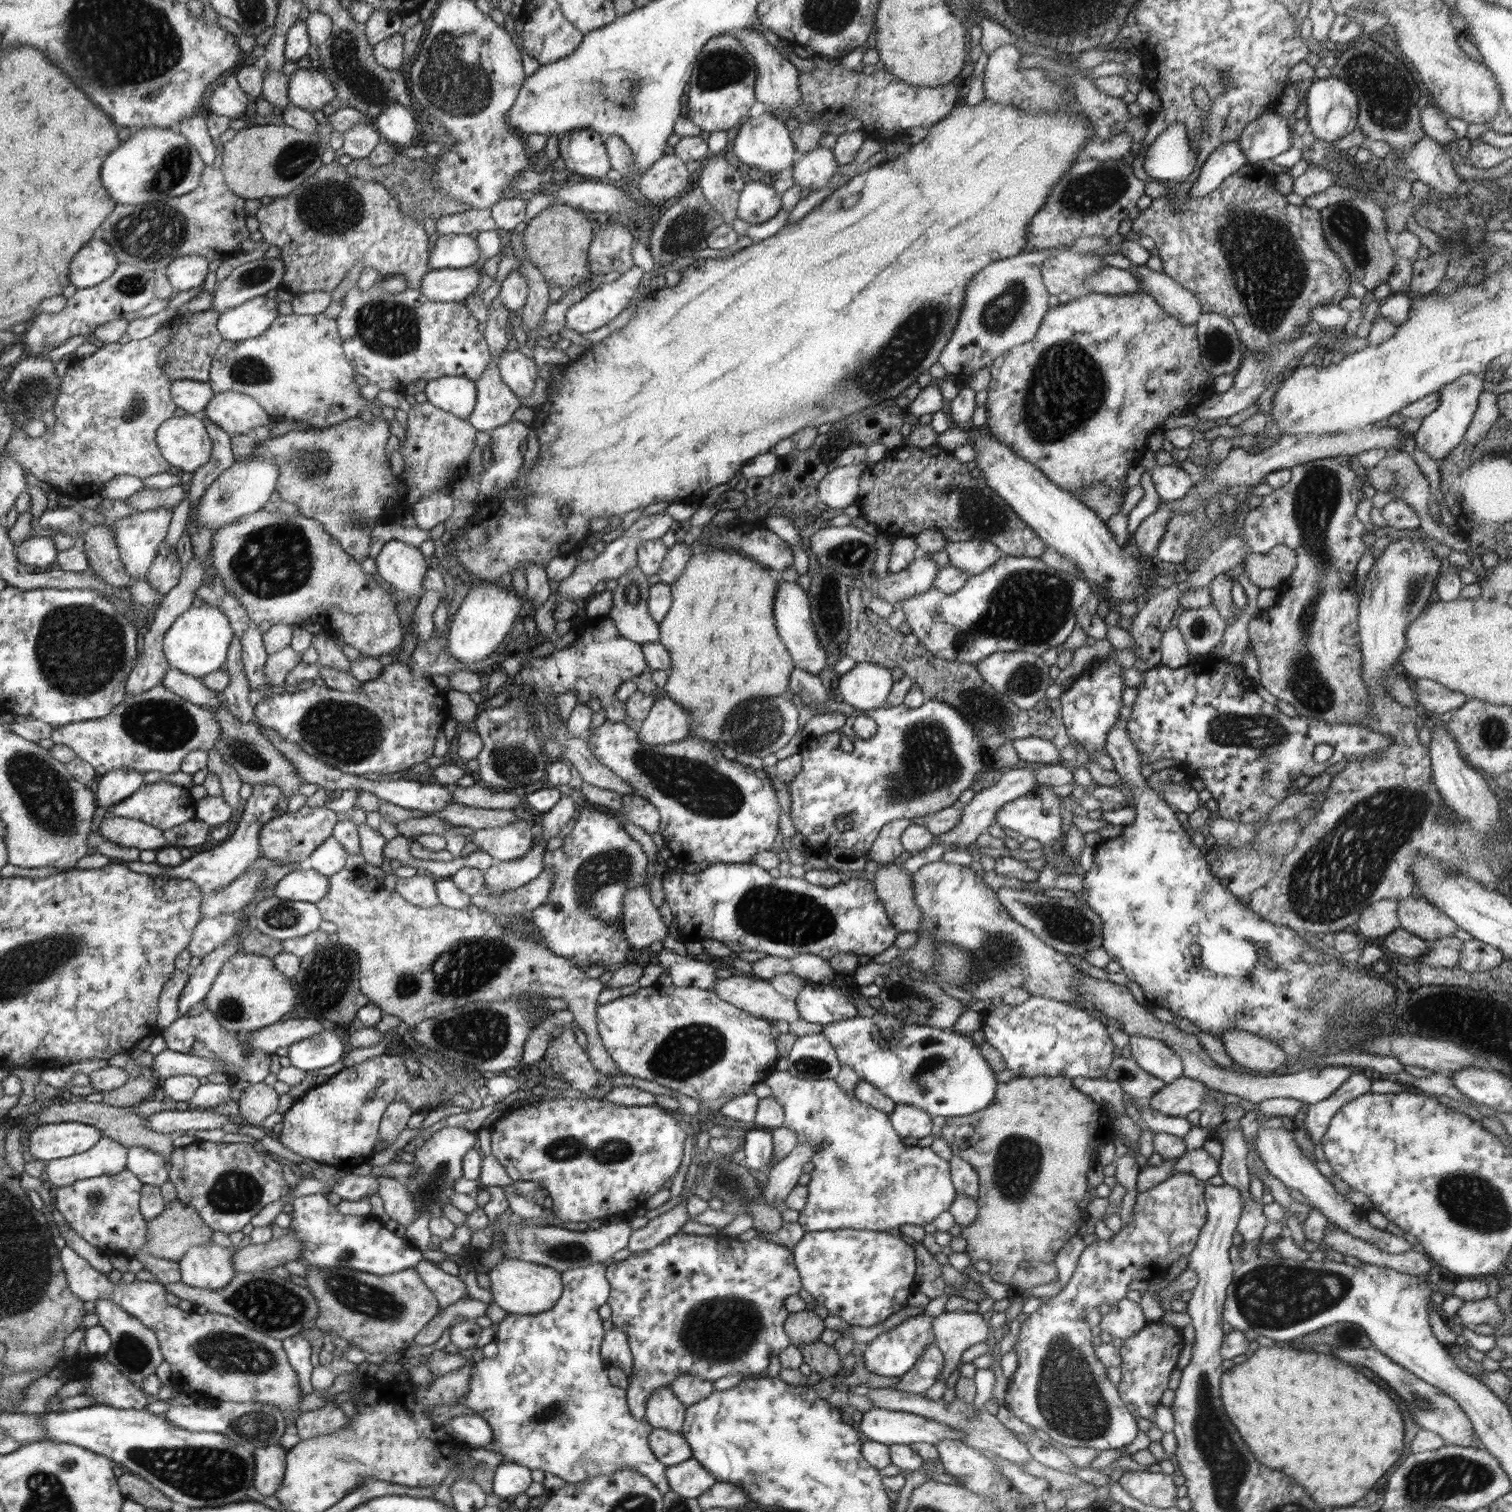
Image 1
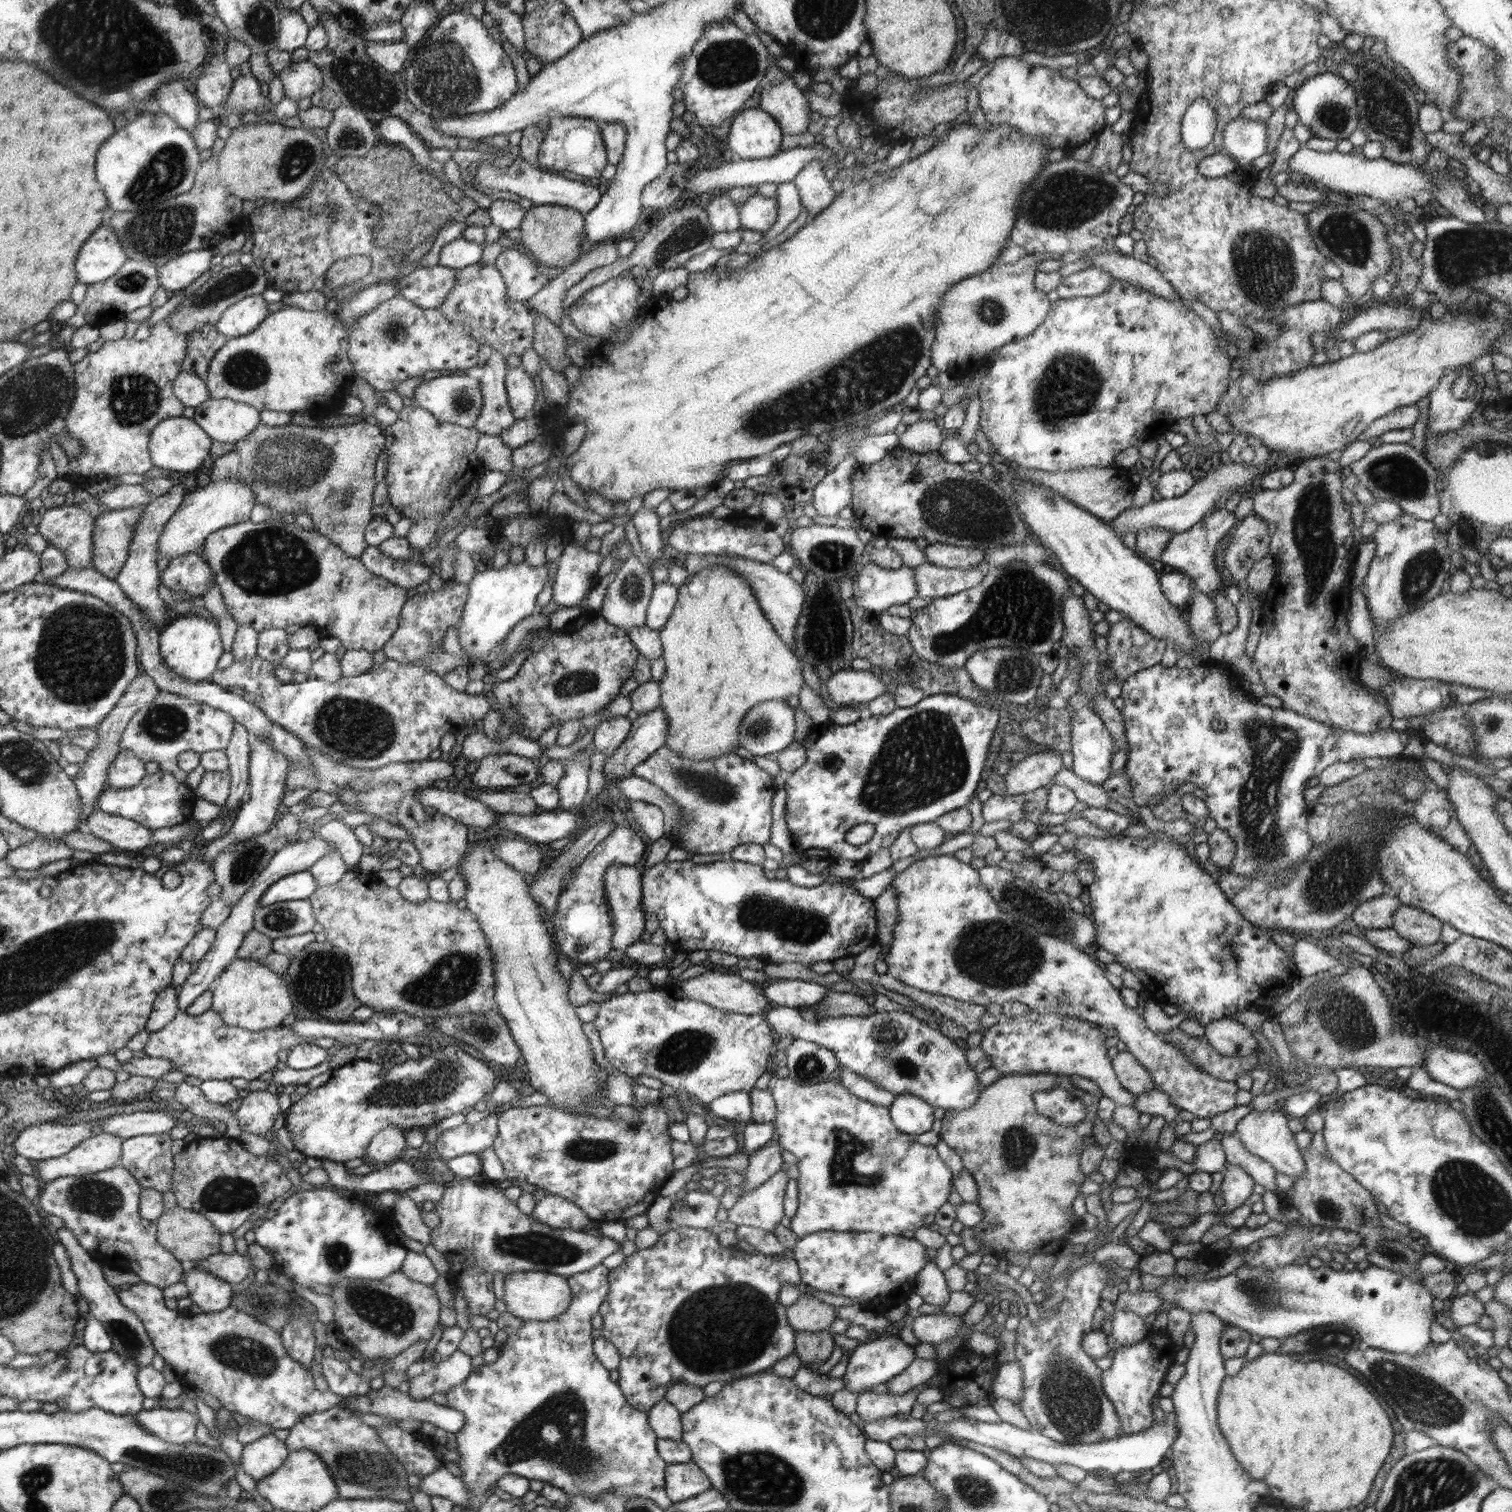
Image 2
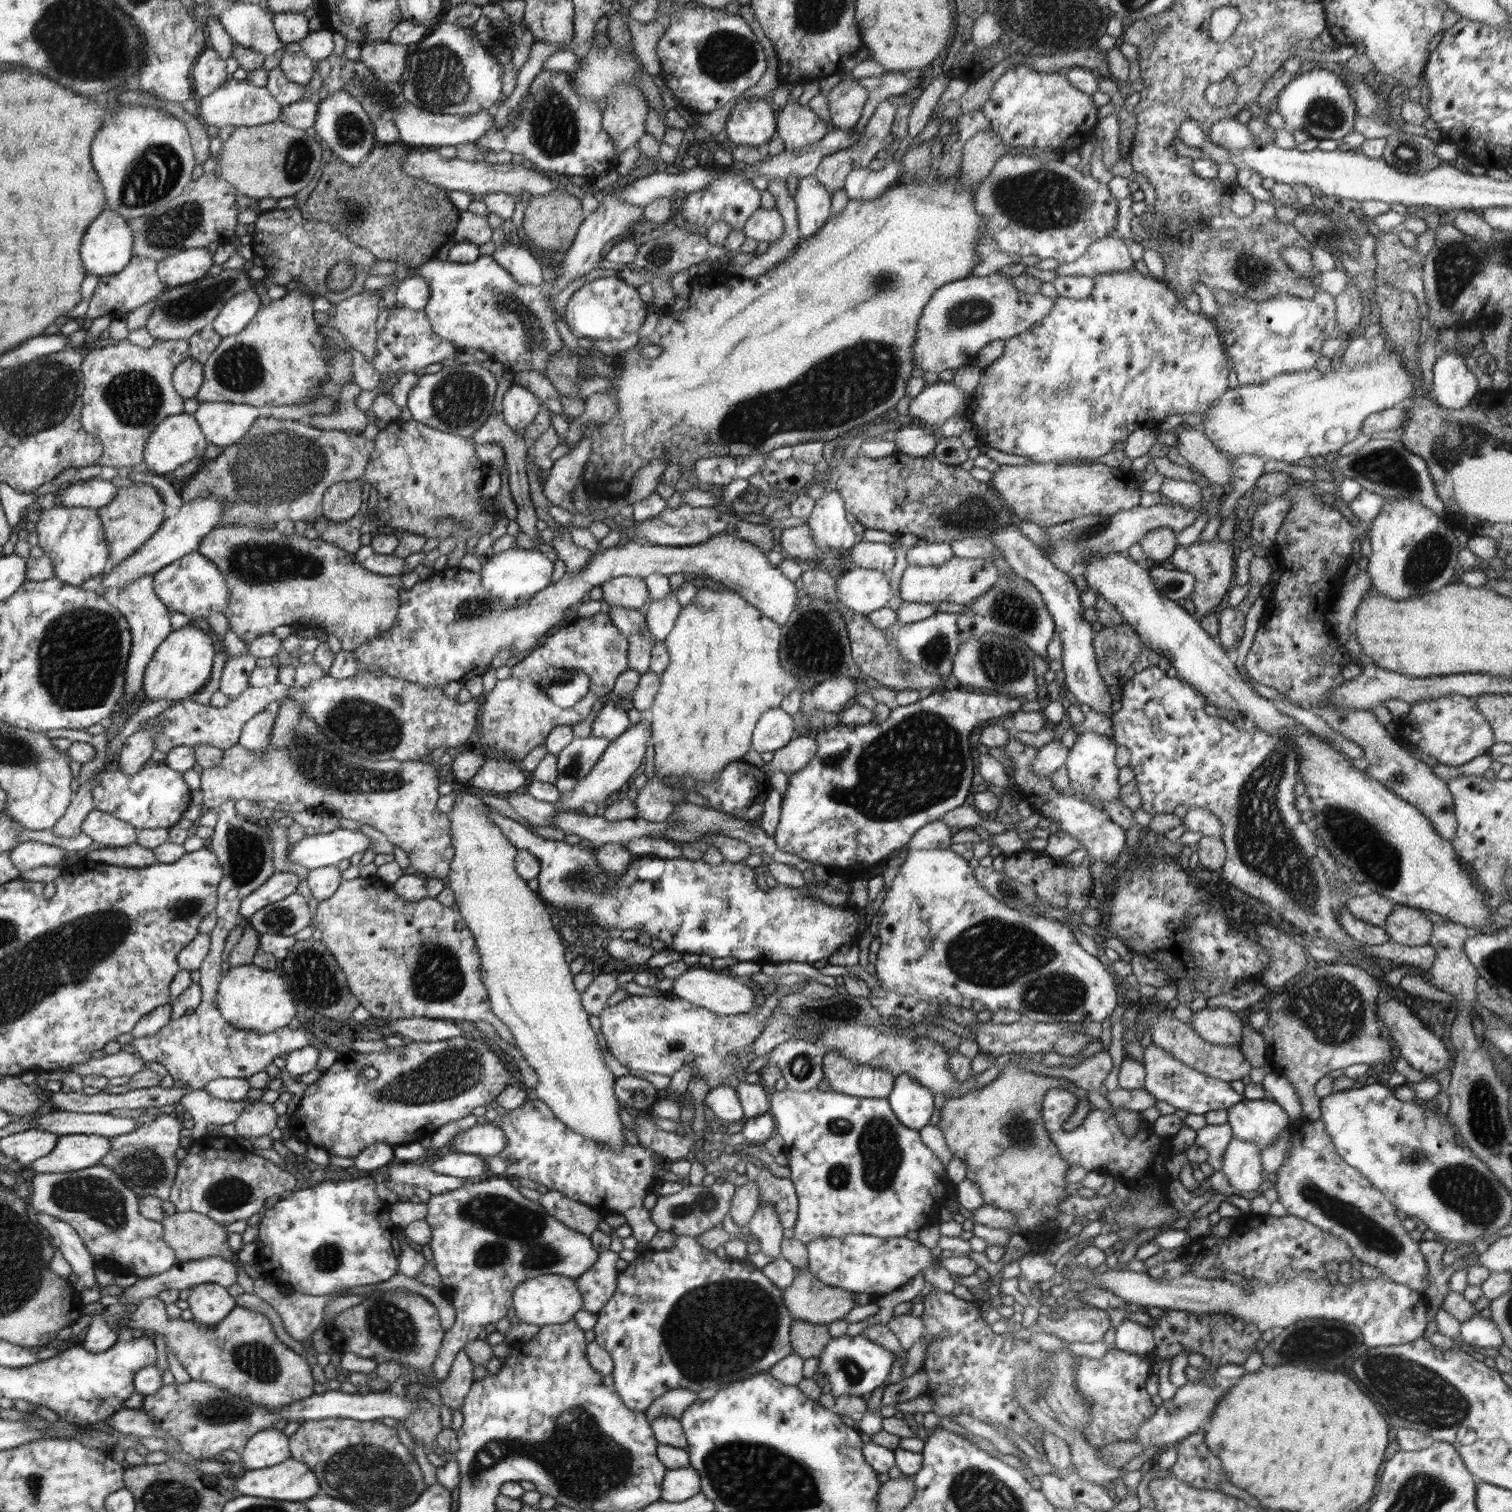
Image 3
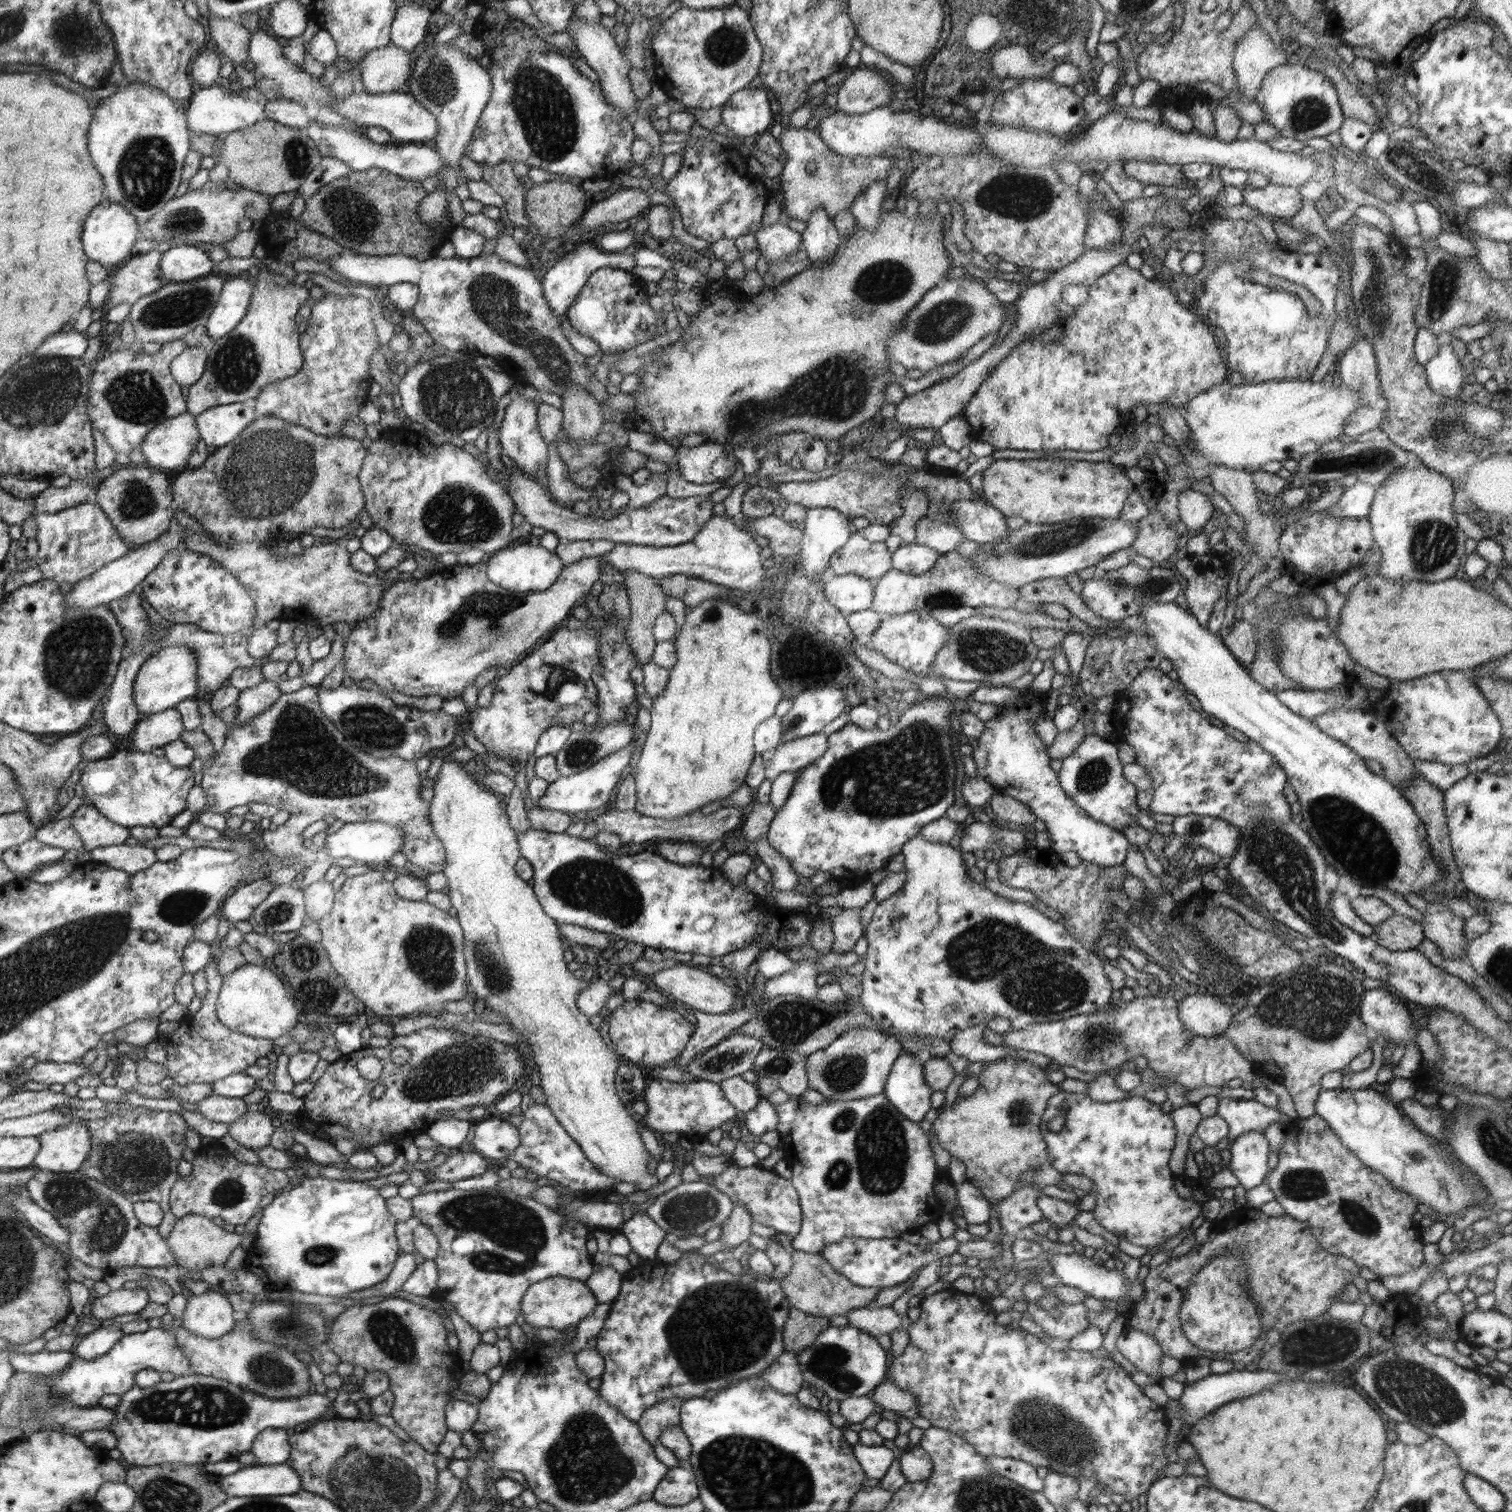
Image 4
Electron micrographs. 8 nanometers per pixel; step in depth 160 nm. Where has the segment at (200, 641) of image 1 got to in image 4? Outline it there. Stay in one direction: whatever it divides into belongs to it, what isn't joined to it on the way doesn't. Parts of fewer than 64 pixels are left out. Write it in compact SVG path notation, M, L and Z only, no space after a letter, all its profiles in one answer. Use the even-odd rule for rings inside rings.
M169 644L150 655L134 680L134 701L142 717L176 708L186 699L192 699L199 686L198 657L190 646Z

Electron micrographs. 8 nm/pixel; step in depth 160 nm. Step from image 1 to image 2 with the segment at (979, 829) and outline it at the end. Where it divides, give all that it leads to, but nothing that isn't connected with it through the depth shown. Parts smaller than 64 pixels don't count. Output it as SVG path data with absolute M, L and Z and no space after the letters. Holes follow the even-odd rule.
M1044 750L1025 757L1005 774L1007 795L1034 792L1052 784L1055 774L1064 768L1062 757L1052 750Z

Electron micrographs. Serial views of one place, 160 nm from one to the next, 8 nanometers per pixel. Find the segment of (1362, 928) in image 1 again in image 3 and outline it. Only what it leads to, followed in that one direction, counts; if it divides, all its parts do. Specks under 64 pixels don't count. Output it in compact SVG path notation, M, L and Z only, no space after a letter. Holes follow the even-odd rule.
M1377 892L1350 897L1344 904L1344 908L1347 908L1356 918L1381 927L1384 926L1395 907L1396 904L1392 900Z

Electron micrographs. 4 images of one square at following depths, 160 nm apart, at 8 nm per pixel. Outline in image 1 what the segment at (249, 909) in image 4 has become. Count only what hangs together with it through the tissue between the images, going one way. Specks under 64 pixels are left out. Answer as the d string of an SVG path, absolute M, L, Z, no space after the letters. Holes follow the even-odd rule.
M307 866L296 868L273 887L273 896L282 900L314 903L323 899L330 886L329 877Z

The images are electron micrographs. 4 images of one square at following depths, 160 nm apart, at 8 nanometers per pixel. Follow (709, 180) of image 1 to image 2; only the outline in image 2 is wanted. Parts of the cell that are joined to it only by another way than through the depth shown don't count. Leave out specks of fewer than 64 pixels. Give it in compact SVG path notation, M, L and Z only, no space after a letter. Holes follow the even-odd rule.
M722 190L720 195L712 196L706 206L706 213L714 233L733 232L741 229L739 209L730 201L729 190Z

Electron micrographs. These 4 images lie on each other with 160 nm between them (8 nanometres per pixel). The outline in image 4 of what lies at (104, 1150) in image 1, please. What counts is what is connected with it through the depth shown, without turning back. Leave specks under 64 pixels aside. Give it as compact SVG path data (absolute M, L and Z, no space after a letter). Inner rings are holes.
M68 1123L37 1137L43 1148L38 1152L34 1164L42 1171L77 1172L93 1149L91 1131L80 1123Z

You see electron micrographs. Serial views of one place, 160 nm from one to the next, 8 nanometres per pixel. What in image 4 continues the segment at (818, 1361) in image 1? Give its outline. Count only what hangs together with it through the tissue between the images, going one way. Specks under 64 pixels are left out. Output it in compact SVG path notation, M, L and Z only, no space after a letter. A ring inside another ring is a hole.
M791 1307L783 1328L783 1342L786 1344L786 1350L795 1353L810 1346L817 1334L830 1325L830 1318L812 1316Z

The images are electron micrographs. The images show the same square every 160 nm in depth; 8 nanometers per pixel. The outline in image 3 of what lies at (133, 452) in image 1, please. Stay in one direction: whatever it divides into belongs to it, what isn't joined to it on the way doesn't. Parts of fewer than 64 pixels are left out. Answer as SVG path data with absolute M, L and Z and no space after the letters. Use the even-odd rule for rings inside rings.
M128 340L115 345L94 347L85 351L82 371L86 379L83 393L82 423L87 431L95 434L103 443L103 456L94 466L114 468L133 467L143 462L143 452L148 437L168 417L182 414L182 395L175 389L173 374L180 362L191 356L187 341L156 341L150 348L136 346Z

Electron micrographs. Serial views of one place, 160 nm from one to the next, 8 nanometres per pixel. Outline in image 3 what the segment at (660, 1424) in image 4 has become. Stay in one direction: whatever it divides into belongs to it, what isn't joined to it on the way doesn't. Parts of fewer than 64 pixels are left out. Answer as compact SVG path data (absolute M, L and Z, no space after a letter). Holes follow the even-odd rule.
M685 1388L668 1390L644 1413L650 1422L665 1415L671 1415L672 1418L679 1419L696 1400L699 1400L698 1393L694 1390L686 1390Z

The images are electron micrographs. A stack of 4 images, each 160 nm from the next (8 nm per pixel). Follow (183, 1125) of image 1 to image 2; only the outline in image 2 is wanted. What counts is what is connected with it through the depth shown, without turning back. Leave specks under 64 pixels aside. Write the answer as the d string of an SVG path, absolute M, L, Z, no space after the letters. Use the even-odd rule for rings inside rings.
M137 1111L120 1113L101 1120L103 1132L123 1139L170 1132L178 1118L163 1111Z

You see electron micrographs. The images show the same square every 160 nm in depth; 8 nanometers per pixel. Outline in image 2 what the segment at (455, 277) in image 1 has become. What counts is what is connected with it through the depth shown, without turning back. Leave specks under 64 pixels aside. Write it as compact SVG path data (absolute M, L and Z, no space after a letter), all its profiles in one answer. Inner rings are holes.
M443 265L420 267L395 283L400 296L424 309L436 309L455 285L456 274L458 271Z

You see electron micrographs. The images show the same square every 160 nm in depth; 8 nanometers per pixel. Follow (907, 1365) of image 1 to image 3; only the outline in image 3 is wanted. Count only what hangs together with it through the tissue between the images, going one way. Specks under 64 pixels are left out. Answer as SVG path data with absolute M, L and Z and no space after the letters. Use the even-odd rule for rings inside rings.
M862 1335L832 1337L824 1350L818 1356L818 1374L823 1374L826 1382L830 1384L831 1394L835 1398L839 1396L869 1397L870 1392L882 1387L884 1380L890 1374L892 1362L894 1362L894 1351L892 1354L884 1350L882 1346L870 1342Z

